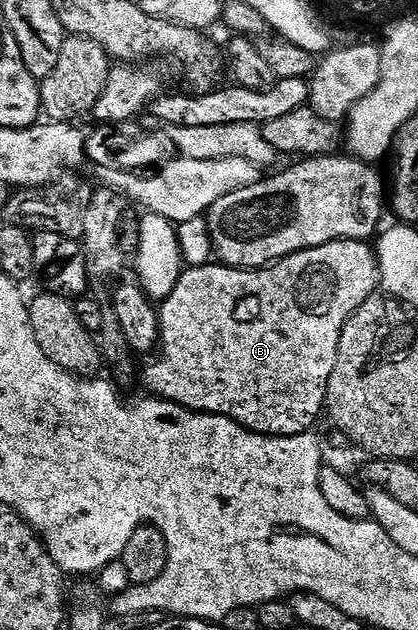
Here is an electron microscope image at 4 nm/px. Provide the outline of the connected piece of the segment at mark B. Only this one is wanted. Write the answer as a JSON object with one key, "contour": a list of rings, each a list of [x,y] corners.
{"contour":[[[336,239],[327,245],[309,247],[285,259],[260,269],[242,269],[227,267],[217,261],[210,261],[201,267],[186,266],[182,270],[175,289],[163,300],[159,307],[161,321],[161,356],[145,371],[145,387],[150,396],[165,399],[168,403],[177,403],[188,411],[201,411],[205,415],[222,415],[235,421],[240,427],[254,431],[256,435],[304,435],[312,432],[313,422],[323,415],[325,394],[331,377],[331,369],[335,369],[339,337],[343,333],[343,325],[349,317],[356,313],[359,305],[374,298],[379,287],[377,270],[377,253],[368,242],[360,239]]]}

